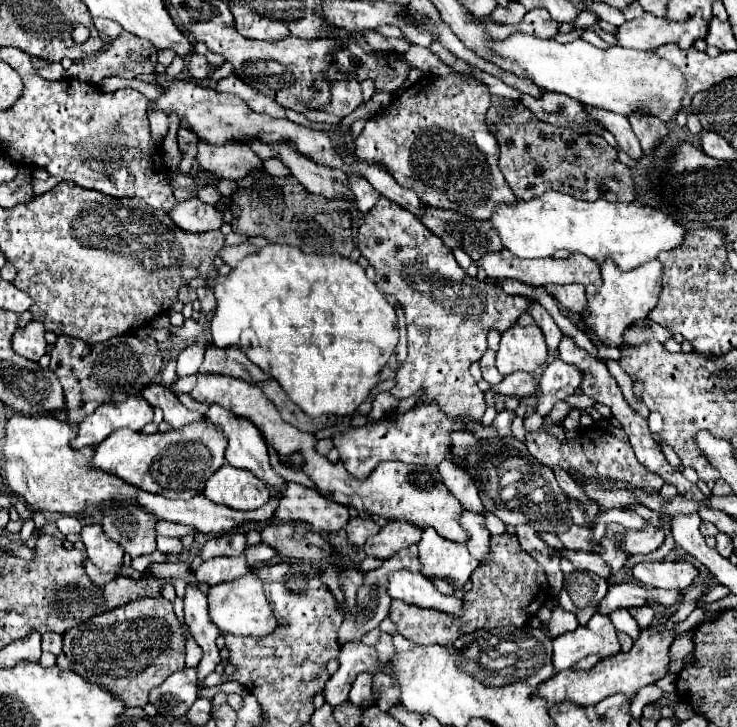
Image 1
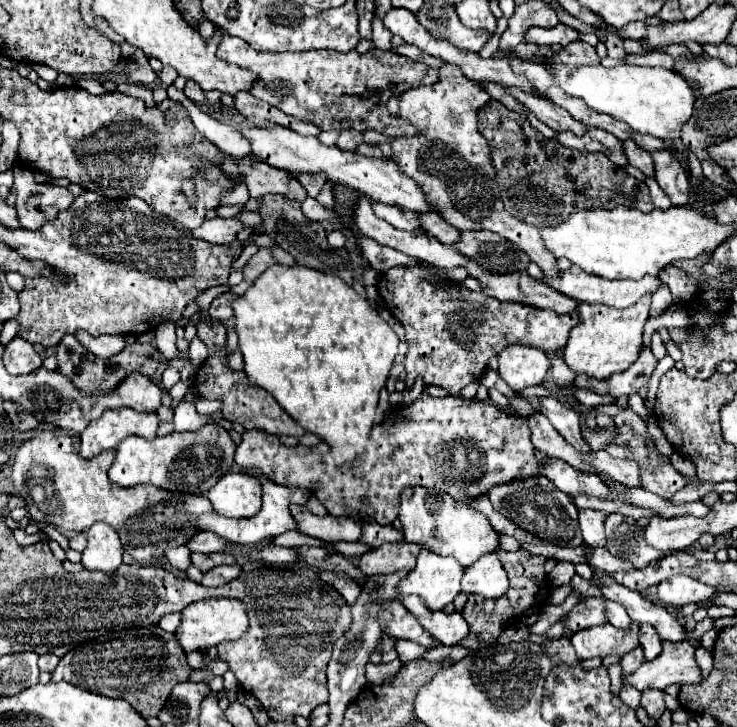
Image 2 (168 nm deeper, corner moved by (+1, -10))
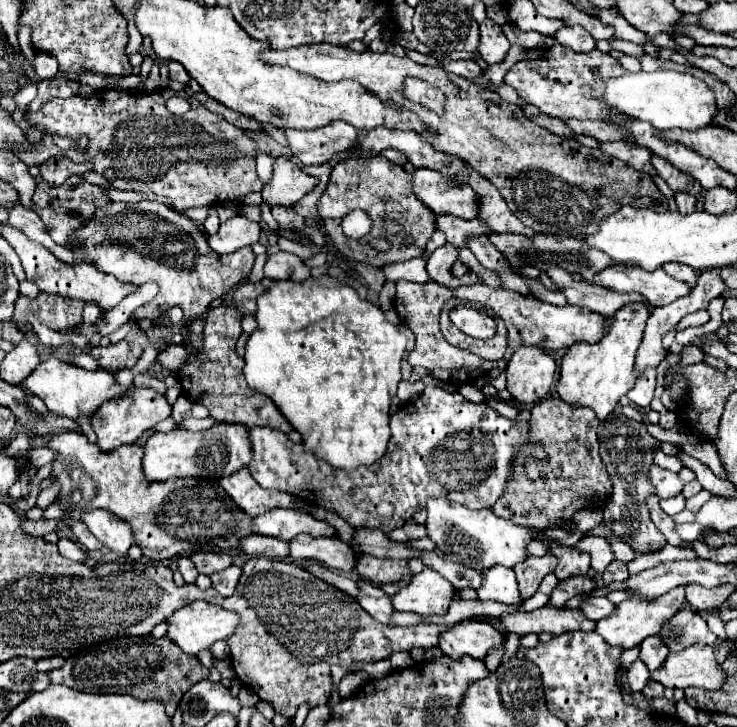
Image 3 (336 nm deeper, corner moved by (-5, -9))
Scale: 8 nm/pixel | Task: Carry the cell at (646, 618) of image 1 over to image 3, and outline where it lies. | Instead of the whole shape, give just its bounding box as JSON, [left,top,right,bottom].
[640,635,668,671]

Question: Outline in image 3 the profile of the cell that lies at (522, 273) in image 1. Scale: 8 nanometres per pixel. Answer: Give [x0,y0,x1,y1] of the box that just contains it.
[594,265,692,307]

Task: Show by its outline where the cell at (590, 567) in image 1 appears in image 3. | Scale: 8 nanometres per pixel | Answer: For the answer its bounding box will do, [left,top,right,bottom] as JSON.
[664,609,718,651]

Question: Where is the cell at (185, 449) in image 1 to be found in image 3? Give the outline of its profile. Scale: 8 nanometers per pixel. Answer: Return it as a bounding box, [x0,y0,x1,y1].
[144,423,252,481]

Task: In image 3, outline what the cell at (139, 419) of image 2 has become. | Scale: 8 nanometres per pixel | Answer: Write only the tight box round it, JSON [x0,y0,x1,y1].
[92,387,172,451]

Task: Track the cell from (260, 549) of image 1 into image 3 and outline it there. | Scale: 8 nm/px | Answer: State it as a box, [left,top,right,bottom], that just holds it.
[290,535,356,571]

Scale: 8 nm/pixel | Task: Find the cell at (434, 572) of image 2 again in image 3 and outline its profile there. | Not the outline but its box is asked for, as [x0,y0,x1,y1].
[392,567,454,617]

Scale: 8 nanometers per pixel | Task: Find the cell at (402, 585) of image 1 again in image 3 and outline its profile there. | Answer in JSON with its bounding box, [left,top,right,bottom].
[440,621,504,659]

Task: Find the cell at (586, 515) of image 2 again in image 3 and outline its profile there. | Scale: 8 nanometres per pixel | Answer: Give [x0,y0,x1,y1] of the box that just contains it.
[607,537,636,564]

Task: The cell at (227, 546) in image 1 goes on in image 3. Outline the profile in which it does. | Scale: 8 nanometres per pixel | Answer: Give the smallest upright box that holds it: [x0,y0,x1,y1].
[190,553,232,575]

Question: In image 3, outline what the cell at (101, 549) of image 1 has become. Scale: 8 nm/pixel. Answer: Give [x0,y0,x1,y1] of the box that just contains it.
[82,511,134,555]

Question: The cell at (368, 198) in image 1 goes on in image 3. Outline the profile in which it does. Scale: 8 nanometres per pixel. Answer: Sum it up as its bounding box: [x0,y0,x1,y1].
[436,215,492,247]

